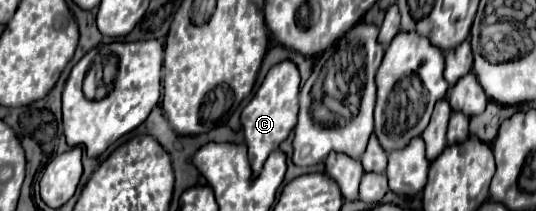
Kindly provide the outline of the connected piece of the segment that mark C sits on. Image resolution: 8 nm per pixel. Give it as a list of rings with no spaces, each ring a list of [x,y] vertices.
[[[286,59],[282,63],[276,63],[268,71],[260,89],[256,91],[252,101],[244,107],[240,121],[242,121],[242,129],[244,129],[244,137],[246,137],[246,145],[248,145],[248,161],[252,165],[254,177],[260,173],[268,155],[274,149],[278,149],[278,145],[294,129],[296,115],[298,115],[298,89],[300,89],[298,67]]]

